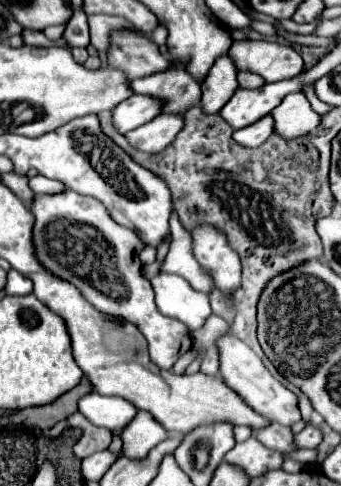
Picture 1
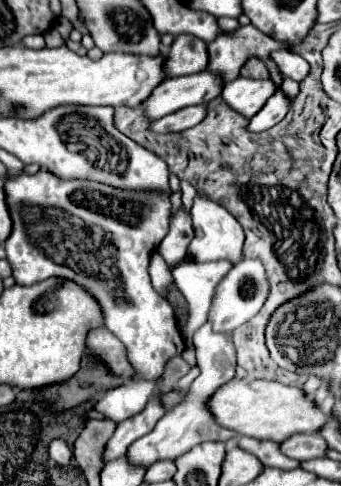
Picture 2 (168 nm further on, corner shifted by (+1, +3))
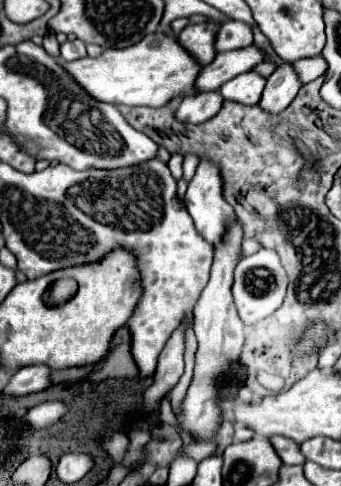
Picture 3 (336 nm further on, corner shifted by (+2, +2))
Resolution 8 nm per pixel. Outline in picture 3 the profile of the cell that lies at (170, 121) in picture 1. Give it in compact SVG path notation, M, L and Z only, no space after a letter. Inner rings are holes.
M219 91L197 93L191 97L185 97L179 103L177 119L185 123L203 123L213 115L217 115L221 107L223 107L223 97L219 95Z

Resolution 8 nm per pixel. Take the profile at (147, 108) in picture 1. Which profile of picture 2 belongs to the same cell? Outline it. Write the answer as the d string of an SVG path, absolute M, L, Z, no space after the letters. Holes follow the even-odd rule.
M204 70L192 76L166 78L152 90L152 94L144 100L144 104L140 104L140 108L144 110L144 116L148 120L158 120L186 106L206 104L220 92L222 80L216 74Z

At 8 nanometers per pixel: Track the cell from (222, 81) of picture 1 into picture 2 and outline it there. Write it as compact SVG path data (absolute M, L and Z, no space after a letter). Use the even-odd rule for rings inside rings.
M248 24L240 30L220 34L214 42L208 44L208 70L216 70L216 74L224 74L224 84L232 82L238 74L242 64L250 56L268 56L274 50L286 48L286 42L276 42L268 38L268 34L256 30L256 26Z

